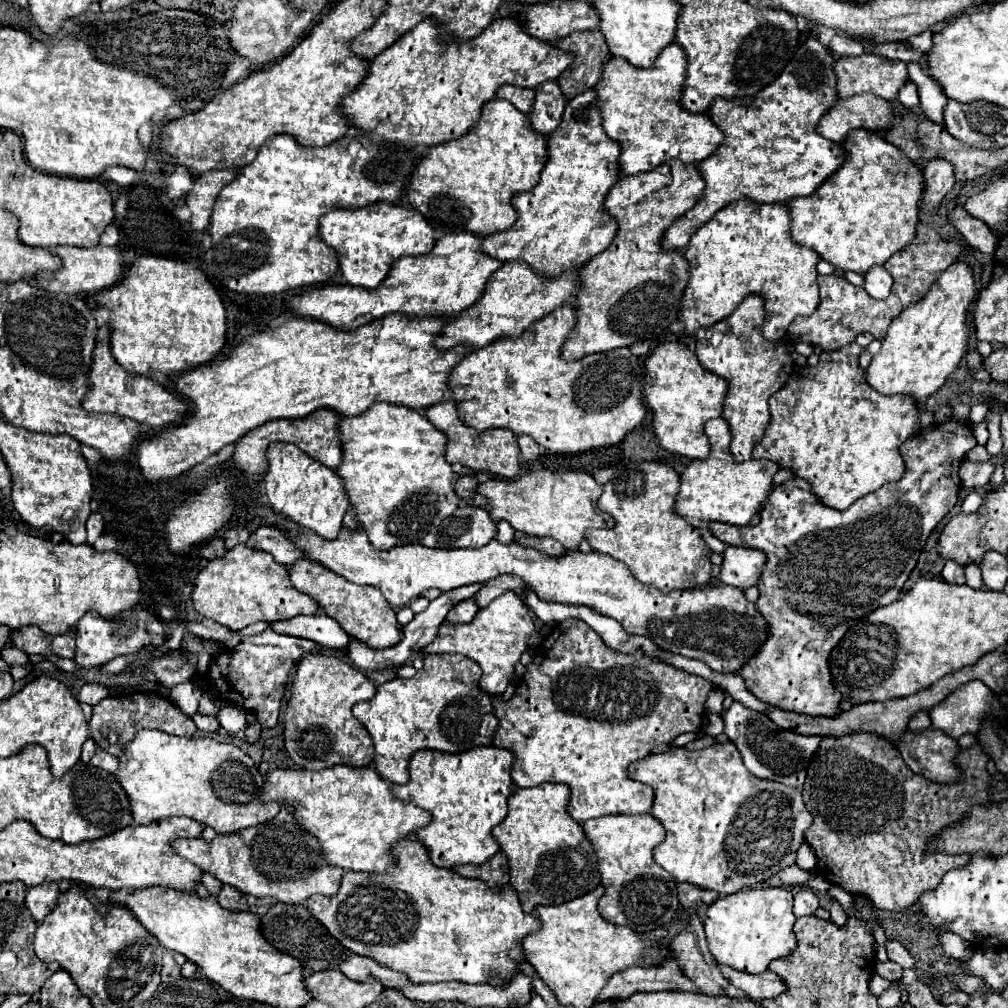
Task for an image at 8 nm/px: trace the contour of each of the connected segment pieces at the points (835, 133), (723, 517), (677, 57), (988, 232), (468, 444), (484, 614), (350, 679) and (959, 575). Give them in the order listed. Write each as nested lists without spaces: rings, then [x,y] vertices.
[[[860,93],[852,99],[838,99],[836,107],[820,121],[820,135],[844,143],[854,129],[872,129],[876,133],[890,127],[894,107],[890,101],[872,93]]]
[[[724,417],[710,419],[704,429],[712,443],[712,451],[706,459],[692,461],[682,473],[682,487],[676,497],[674,509],[694,527],[708,521],[748,525],[750,519],[760,511],[762,503],[768,499],[772,491],[772,479],[780,465],[768,459],[750,459],[744,463],[736,463],[730,453],[732,433]]]
[[[676,43],[668,45],[660,53],[660,59],[648,69],[634,67],[622,57],[612,57],[608,61],[596,89],[604,115],[604,131],[622,145],[622,173],[636,175],[640,171],[650,171],[668,159],[686,163],[704,161],[722,145],[724,133],[706,113],[690,113],[680,105],[686,67],[686,51]]]
[[[956,207],[950,213],[950,219],[952,219],[952,225],[958,229],[958,233],[962,233],[966,237],[966,241],[972,249],[976,249],[988,257],[994,255],[996,245],[998,245],[998,237],[992,235],[992,229],[984,221],[968,217],[962,207]]]
[[[444,401],[444,403],[428,407],[426,417],[436,429],[440,429],[448,435],[448,449],[446,449],[448,463],[462,463],[476,471],[492,471],[506,479],[512,479],[518,475],[518,469],[520,469],[520,465],[518,465],[518,455],[520,455],[518,437],[510,429],[498,427],[498,429],[486,429],[482,433],[472,429],[470,425],[466,425],[460,419],[456,401]]]
[[[506,591],[488,607],[480,609],[470,623],[456,627],[442,625],[438,637],[424,649],[424,653],[462,653],[464,657],[474,659],[482,667],[480,689],[490,695],[500,695],[514,677],[514,665],[528,649],[528,639],[534,633],[536,629],[528,605],[514,591]]]
[[[308,653],[296,667],[292,695],[284,715],[284,741],[288,755],[304,769],[324,769],[336,763],[352,767],[366,767],[374,759],[374,743],[352,715],[352,707],[360,701],[372,699],[376,683],[362,671],[344,663],[334,655]]]
[[[946,561],[944,569],[942,569],[942,577],[950,583],[964,583],[964,571],[956,561]]]

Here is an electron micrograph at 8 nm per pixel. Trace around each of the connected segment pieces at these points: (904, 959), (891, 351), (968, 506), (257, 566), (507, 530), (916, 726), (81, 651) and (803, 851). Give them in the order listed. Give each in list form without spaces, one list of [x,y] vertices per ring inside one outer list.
[[[888,941],[886,951],[888,951],[890,961],[898,963],[902,969],[916,969],[916,963],[914,963],[912,955],[902,947],[902,943],[898,943],[898,941]]]
[[[964,261],[952,263],[930,287],[926,299],[922,303],[914,303],[906,307],[888,327],[886,339],[882,341],[880,353],[872,357],[872,363],[866,371],[868,383],[884,393],[904,393],[912,395],[920,405],[922,415],[922,429],[928,429],[934,421],[924,411],[924,401],[932,395],[938,387],[944,385],[948,375],[958,367],[960,359],[968,353],[968,339],[970,339],[970,305],[976,303],[978,289],[976,289],[976,275],[972,265]]]
[[[972,491],[972,493],[966,495],[966,499],[962,503],[962,513],[976,513],[982,503],[984,503],[984,497],[980,493]]]
[[[244,543],[236,545],[220,559],[208,561],[208,565],[196,577],[192,605],[200,615],[214,619],[216,623],[234,631],[258,621],[282,621],[296,615],[320,613],[316,599],[292,585],[290,573],[284,565],[276,563],[270,553],[250,549]]]
[[[498,521],[498,535],[496,535],[496,539],[500,543],[510,543],[514,539],[514,529],[512,529],[512,525],[508,521]]]
[[[916,713],[912,717],[912,721],[910,721],[910,729],[912,729],[912,733],[920,733],[920,731],[924,731],[924,729],[928,729],[930,727],[930,717],[928,717],[928,713]]]
[[[132,609],[132,611],[126,611],[124,615],[118,615],[116,619],[104,619],[100,613],[90,611],[76,625],[76,657],[74,657],[74,661],[84,669],[92,669],[92,667],[108,663],[114,657],[136,653],[144,645],[160,647],[164,641],[166,641],[166,635],[164,635],[162,621],[146,609]]]
[[[804,843],[804,847],[800,847],[800,851],[796,853],[798,859],[796,859],[796,865],[802,867],[802,869],[814,869],[816,867],[816,855],[812,851],[812,847],[808,847]]]

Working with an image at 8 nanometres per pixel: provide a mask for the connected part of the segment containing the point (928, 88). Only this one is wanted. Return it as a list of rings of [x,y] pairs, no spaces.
[[[908,63],[908,75],[910,81],[918,87],[920,107],[926,119],[930,119],[936,125],[944,125],[944,105],[948,103],[948,97],[944,97],[940,83],[936,83],[936,79],[930,79],[920,67],[920,63]]]

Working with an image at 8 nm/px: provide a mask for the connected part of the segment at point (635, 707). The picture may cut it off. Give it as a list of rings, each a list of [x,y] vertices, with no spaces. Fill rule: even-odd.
[[[580,619],[560,621],[536,649],[512,699],[502,701],[492,697],[494,713],[500,721],[494,747],[514,751],[514,783],[518,787],[566,783],[572,791],[570,815],[580,823],[608,813],[650,813],[654,791],[650,785],[632,781],[628,765],[638,759],[638,753],[650,753],[652,743],[670,743],[682,733],[700,731],[704,701],[712,691],[710,681],[656,661],[660,659],[644,655],[636,659],[634,655],[610,649],[602,637]]]

